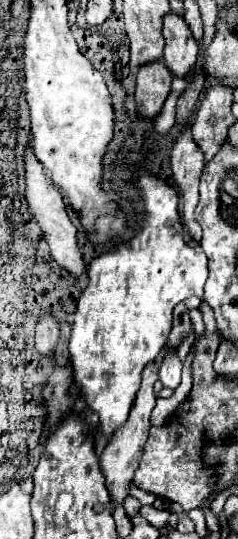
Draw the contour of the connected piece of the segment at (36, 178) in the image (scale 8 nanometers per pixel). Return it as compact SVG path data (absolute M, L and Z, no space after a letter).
M27 150L27 156L25 156L25 182L27 182L27 190L25 190L25 198L29 202L29 208L31 208L31 214L35 216L37 224L41 226L43 230L43 236L45 240L49 242L49 248L51 248L51 256L53 260L69 270L77 280L85 274L87 266L85 266L85 260L83 260L83 254L79 250L79 244L77 244L77 228L73 226L73 222L69 220L67 216L67 210L65 210L65 204L63 204L63 196L61 192L51 184L51 180L47 178L41 162L35 158L35 154L31 150Z

